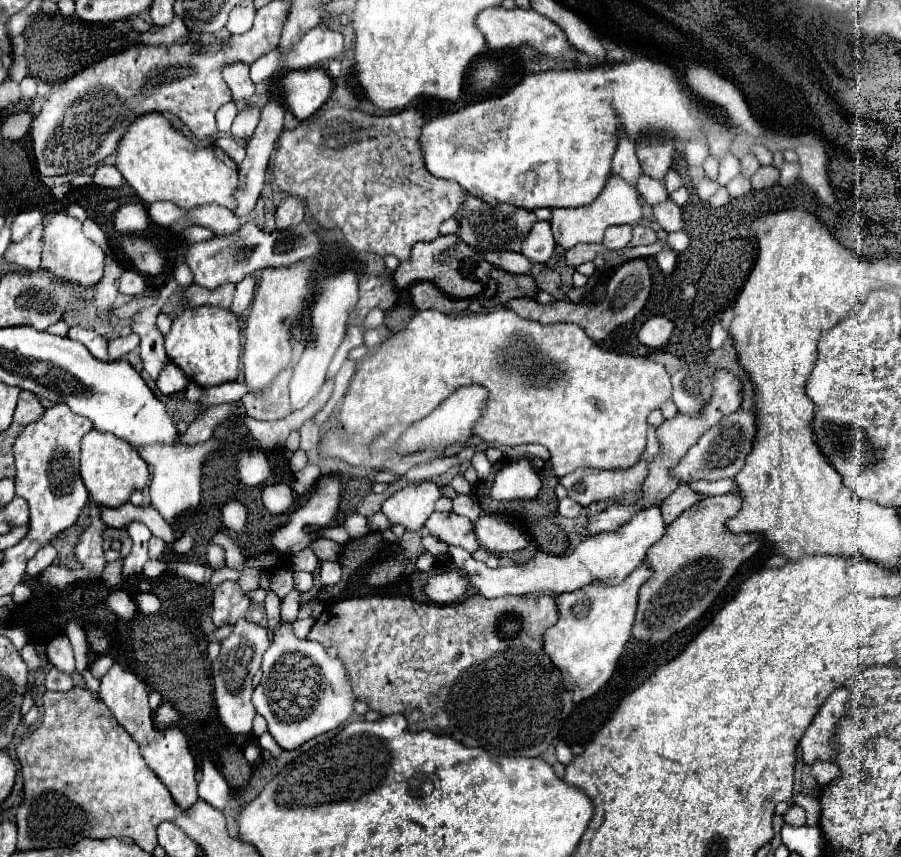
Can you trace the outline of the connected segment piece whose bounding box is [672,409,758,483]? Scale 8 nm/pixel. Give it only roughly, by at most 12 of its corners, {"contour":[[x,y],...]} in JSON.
{"contour":[[756,413],[710,427],[674,467],[682,483],[734,477],[752,451]]}

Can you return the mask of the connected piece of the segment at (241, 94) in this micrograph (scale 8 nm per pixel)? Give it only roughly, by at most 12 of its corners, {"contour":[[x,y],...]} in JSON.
{"contour":[[224,65],[234,101],[250,101],[254,83],[248,65]]}

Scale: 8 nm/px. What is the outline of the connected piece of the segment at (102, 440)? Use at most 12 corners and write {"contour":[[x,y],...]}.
{"contour":[[112,433],[82,439],[80,475],[96,505],[120,507],[150,481]]}

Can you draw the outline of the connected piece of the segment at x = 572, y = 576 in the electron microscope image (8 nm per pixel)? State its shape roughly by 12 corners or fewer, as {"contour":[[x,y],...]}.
{"contour":[[658,507],[570,555],[490,569],[449,546],[484,597],[620,583],[664,535]]}

